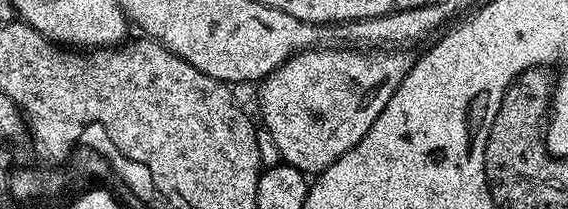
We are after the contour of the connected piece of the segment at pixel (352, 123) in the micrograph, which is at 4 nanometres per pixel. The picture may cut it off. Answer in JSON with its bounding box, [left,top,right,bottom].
[258,47,413,175]

